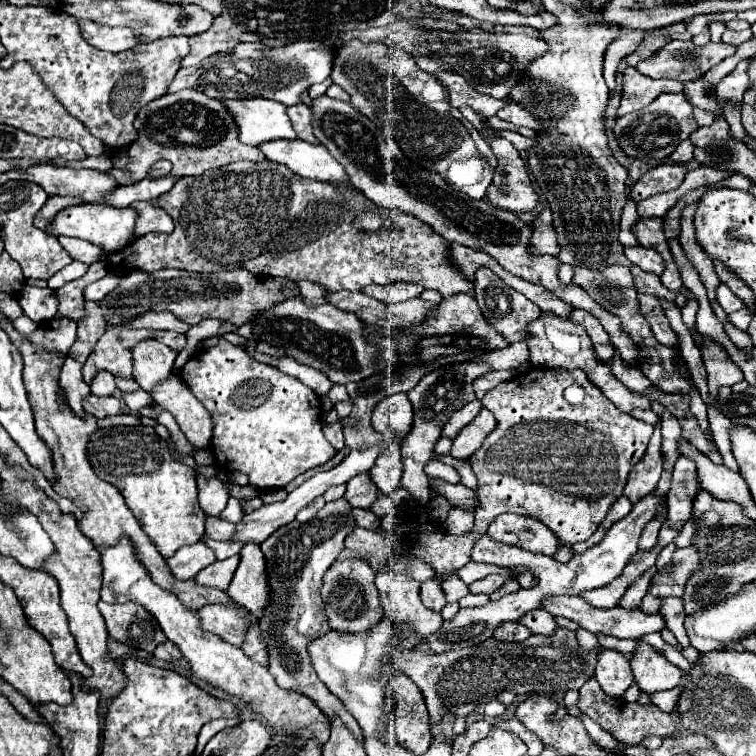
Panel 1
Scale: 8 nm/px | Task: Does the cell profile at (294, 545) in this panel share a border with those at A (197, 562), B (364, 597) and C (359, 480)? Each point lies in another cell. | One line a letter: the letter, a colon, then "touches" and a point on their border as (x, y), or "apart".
A: apart
B: touches (321, 598)
C: touches (348, 501)

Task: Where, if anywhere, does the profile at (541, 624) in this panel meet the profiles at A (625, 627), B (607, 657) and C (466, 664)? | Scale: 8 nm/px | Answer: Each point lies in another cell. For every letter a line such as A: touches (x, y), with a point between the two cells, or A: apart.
A: touches (547, 611)
B: apart
C: touches (544, 634)

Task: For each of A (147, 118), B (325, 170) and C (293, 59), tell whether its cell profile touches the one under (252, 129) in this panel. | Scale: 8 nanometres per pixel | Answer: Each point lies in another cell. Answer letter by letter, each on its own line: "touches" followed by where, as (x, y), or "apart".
A: touches (236, 125)
B: touches (277, 138)
C: touches (254, 97)

